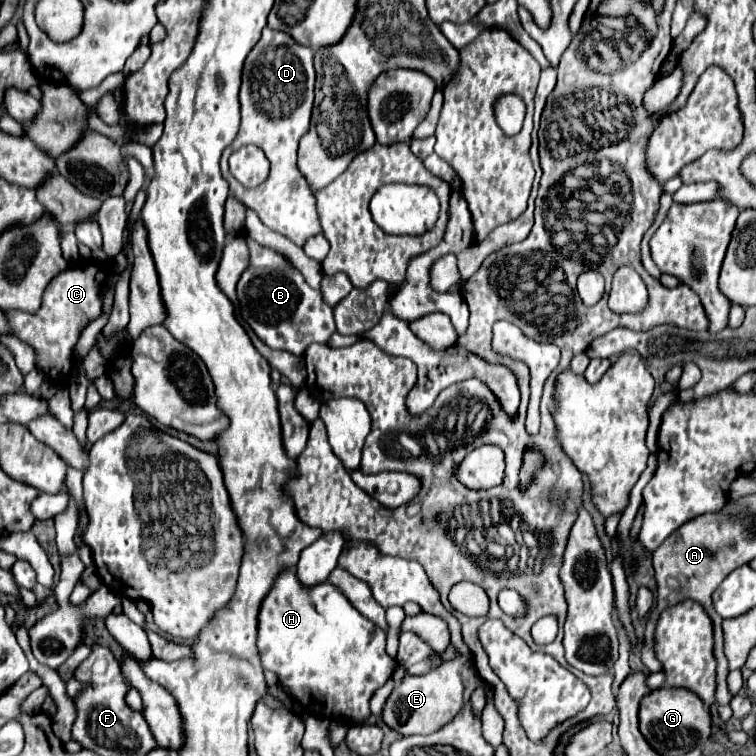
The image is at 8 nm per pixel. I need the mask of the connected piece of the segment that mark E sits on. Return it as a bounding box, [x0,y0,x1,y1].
[384,654,482,735]

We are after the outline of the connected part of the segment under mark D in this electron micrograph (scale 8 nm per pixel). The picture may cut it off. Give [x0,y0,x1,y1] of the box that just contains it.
[220,29,318,247]

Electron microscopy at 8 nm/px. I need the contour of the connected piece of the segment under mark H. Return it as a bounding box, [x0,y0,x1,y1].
[258,571,396,725]

